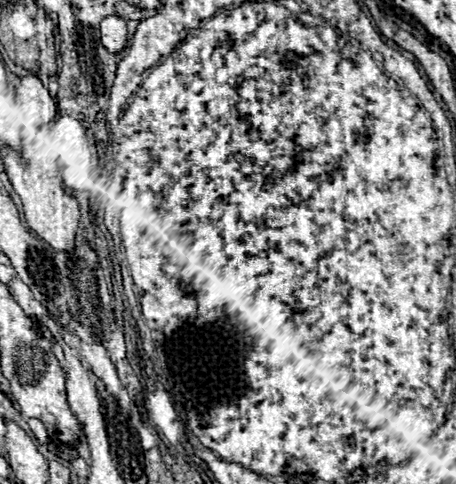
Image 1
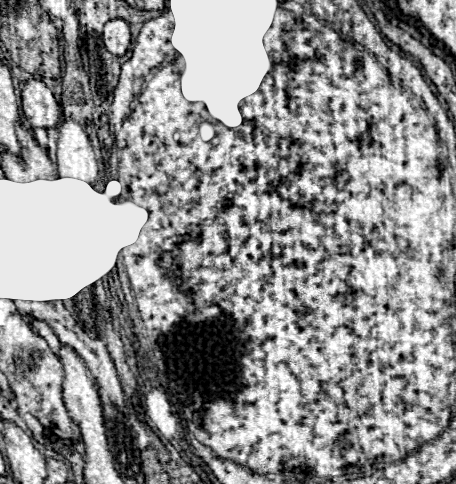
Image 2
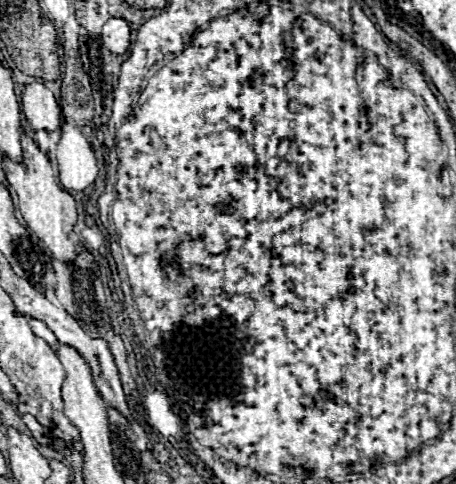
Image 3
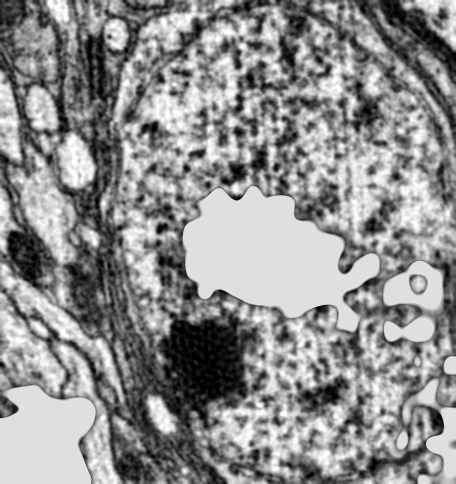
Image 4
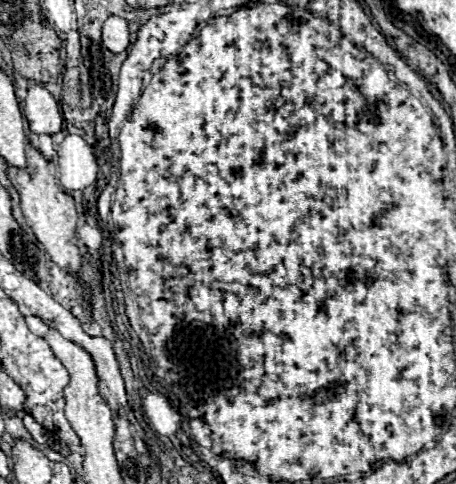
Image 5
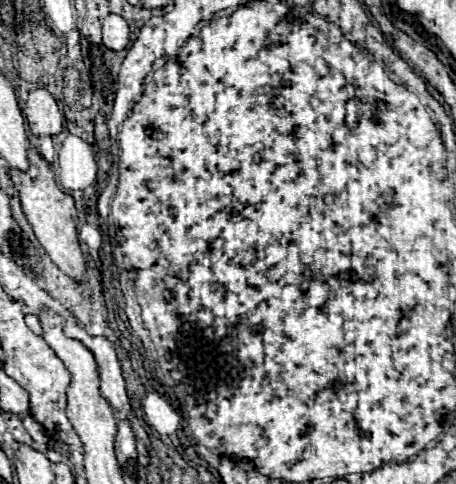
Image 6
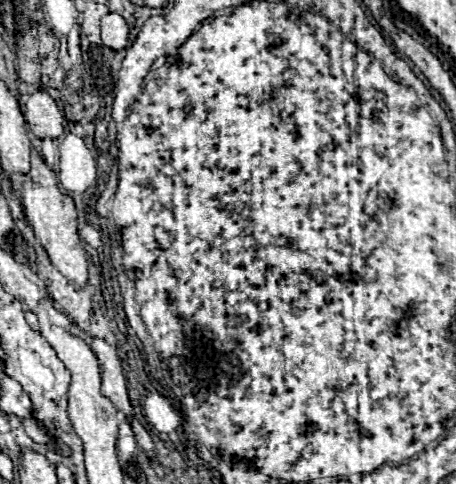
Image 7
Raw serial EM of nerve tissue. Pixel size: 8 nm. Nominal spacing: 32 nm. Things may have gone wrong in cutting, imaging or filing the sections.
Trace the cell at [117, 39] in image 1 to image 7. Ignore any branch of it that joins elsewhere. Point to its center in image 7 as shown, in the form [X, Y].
[114, 29]

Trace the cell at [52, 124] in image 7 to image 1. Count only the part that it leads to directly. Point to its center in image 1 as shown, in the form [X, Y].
[35, 106]

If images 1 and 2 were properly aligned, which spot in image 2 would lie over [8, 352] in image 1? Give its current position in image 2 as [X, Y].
[4, 349]

